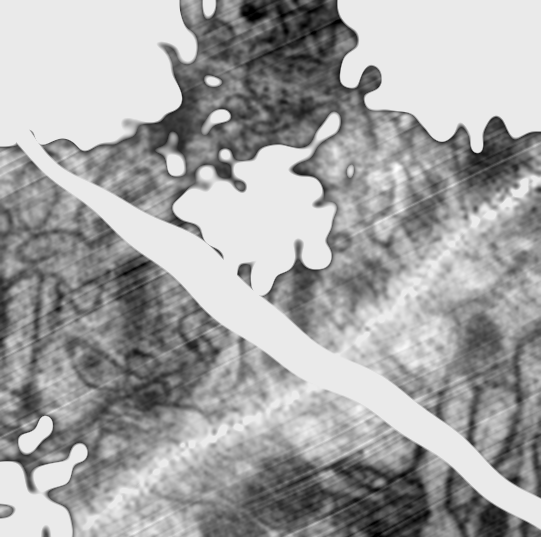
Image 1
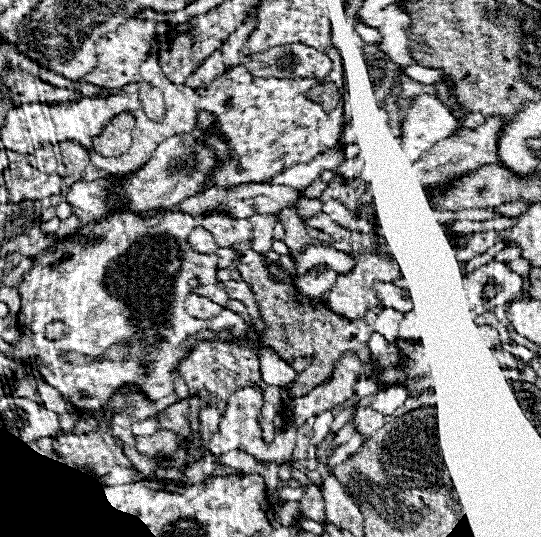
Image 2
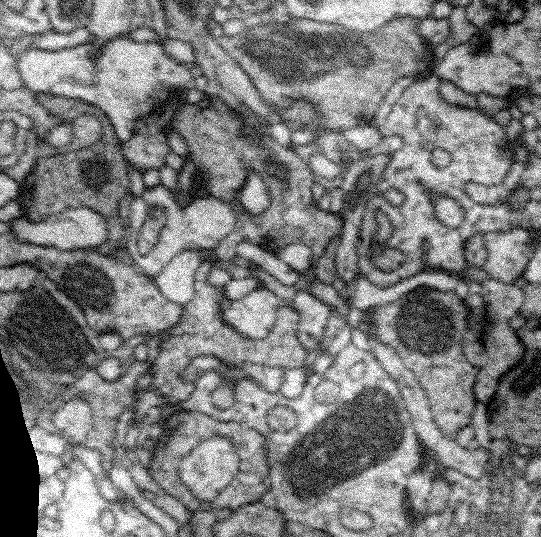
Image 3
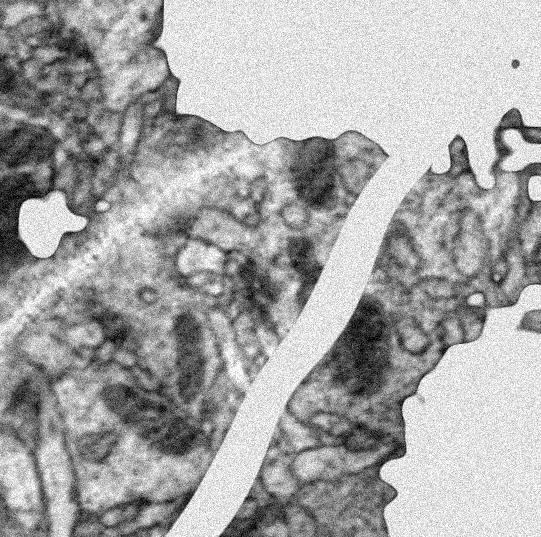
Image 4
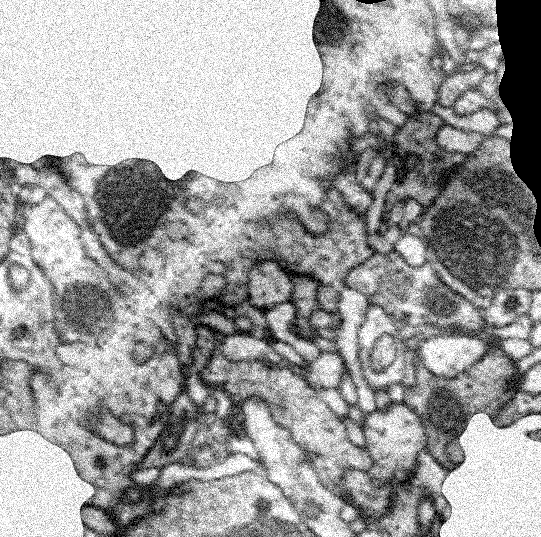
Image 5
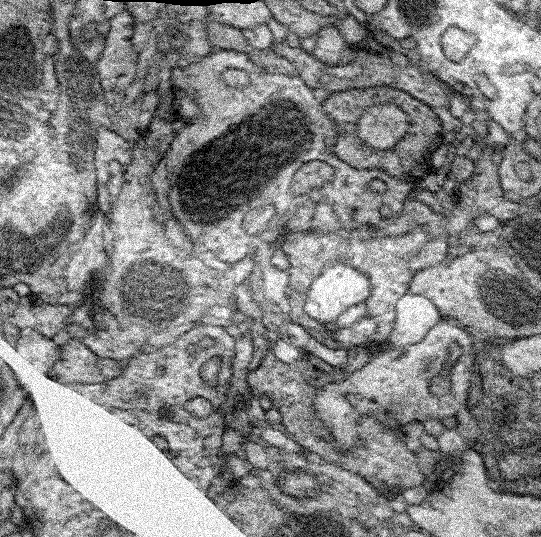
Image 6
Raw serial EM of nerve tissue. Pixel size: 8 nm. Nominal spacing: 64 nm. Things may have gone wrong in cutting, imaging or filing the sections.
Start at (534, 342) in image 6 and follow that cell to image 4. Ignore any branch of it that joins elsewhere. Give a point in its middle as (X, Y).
(158, 455)

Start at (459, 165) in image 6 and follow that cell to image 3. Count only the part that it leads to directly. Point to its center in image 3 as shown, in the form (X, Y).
(146, 399)

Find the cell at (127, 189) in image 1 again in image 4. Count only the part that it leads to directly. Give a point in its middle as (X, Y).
(395, 247)

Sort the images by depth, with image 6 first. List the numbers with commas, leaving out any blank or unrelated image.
6, 3, 5, 2, 1, 4

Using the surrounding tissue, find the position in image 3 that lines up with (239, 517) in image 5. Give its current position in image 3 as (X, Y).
(311, 88)

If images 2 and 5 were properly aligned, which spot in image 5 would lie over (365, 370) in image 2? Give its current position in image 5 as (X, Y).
(367, 254)

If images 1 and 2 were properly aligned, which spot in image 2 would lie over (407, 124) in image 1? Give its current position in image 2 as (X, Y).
(325, 419)

